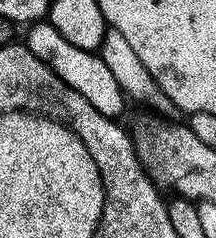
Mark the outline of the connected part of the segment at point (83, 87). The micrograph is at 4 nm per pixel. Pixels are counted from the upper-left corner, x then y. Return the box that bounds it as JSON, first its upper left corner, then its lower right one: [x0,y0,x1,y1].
[27,20,127,119]

